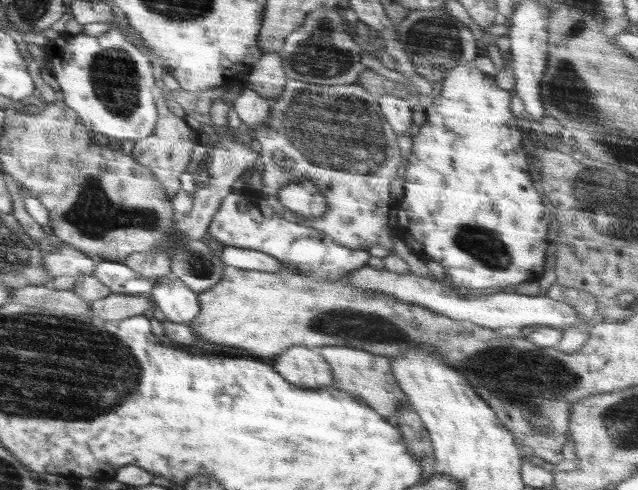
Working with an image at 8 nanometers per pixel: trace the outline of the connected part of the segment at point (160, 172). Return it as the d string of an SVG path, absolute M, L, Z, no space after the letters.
M159 92L155 96L155 103L158 111L158 120L156 120L154 130L156 134L152 132L151 136L146 136L140 142L137 141L136 150L132 151L132 156L138 164L153 172L153 176L164 188L166 198L171 202L178 190L181 190L180 176L186 171L192 148L199 144L199 135L183 118L170 111L170 108L166 106L166 99Z

